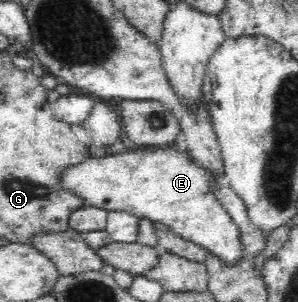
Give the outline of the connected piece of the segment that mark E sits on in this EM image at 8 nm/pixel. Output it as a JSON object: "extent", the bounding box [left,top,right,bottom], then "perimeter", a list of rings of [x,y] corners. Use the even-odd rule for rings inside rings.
{"extent":[59,145,244,267],"perimeter":[[[166,145],[167,148],[155,148],[154,151],[148,151],[146,149],[137,149],[134,151],[133,149],[128,149],[118,154],[108,154],[105,157],[88,157],[86,161],[75,163],[74,165],[68,165],[62,170],[59,171],[59,183],[62,185],[62,189],[65,189],[67,193],[71,193],[71,195],[78,196],[78,199],[82,199],[83,205],[92,206],[95,208],[100,208],[106,210],[107,212],[128,212],[132,215],[138,216],[142,219],[152,220],[154,223],[160,222],[164,225],[170,227],[170,229],[179,236],[182,236],[184,240],[190,241],[190,243],[198,244],[198,247],[204,249],[207,253],[211,253],[214,255],[216,259],[218,259],[219,263],[222,263],[223,267],[236,267],[236,265],[240,265],[240,261],[242,257],[244,257],[244,246],[241,244],[241,230],[239,227],[233,222],[231,215],[226,212],[224,206],[220,204],[220,200],[216,198],[216,194],[212,192],[212,188],[210,185],[214,183],[214,180],[211,175],[207,175],[206,170],[192,158],[192,156],[187,155],[187,150],[182,151],[178,147],[170,147]]]}

